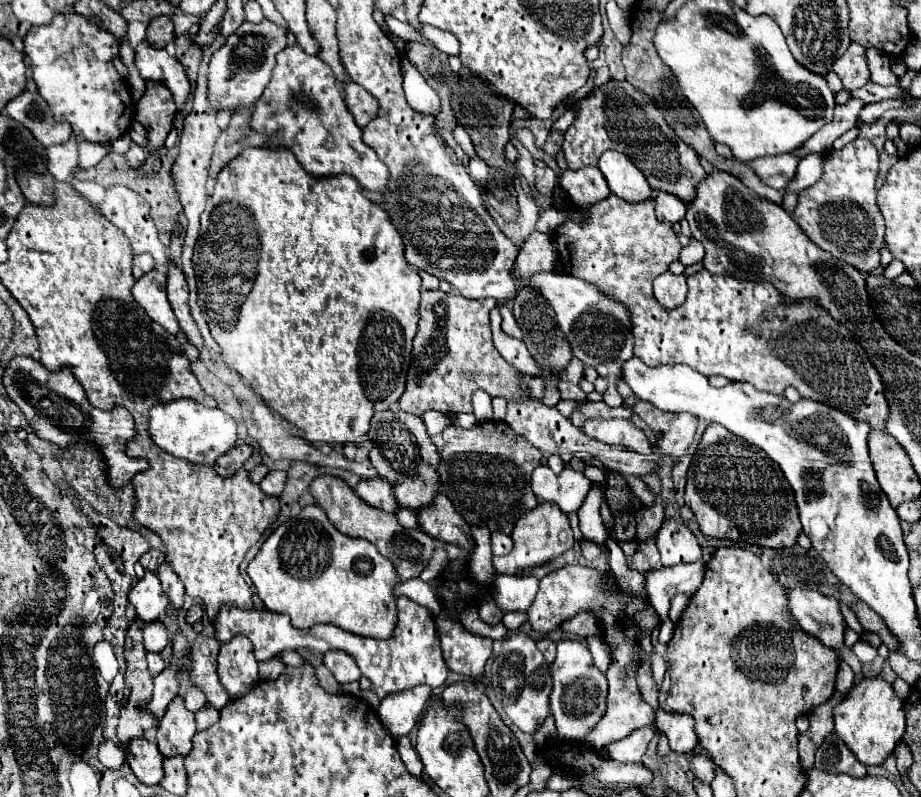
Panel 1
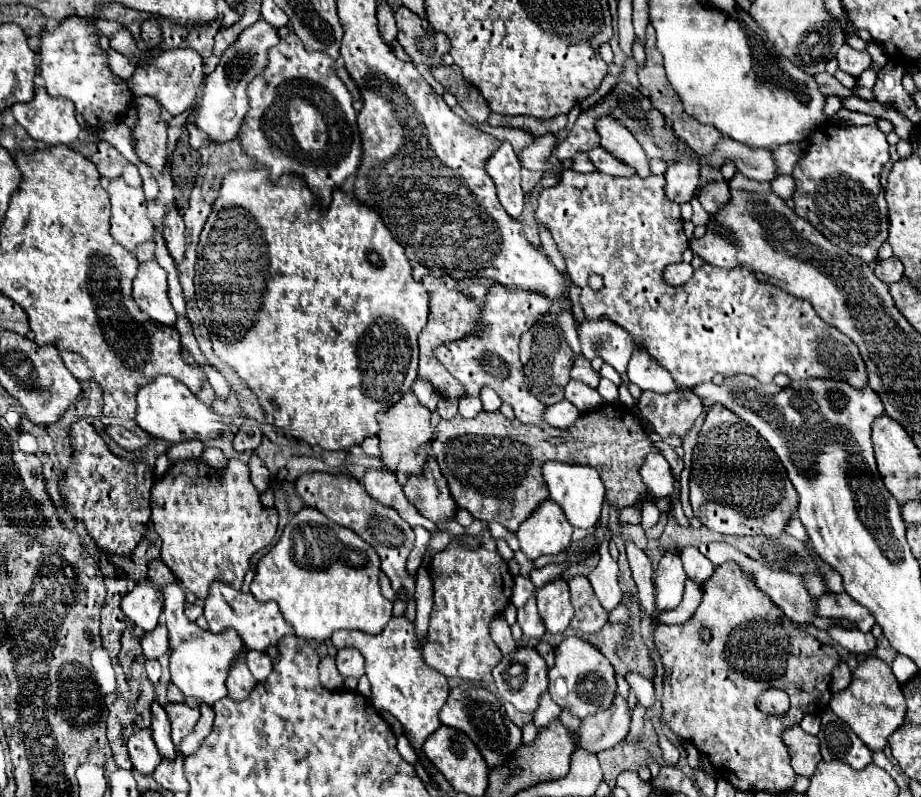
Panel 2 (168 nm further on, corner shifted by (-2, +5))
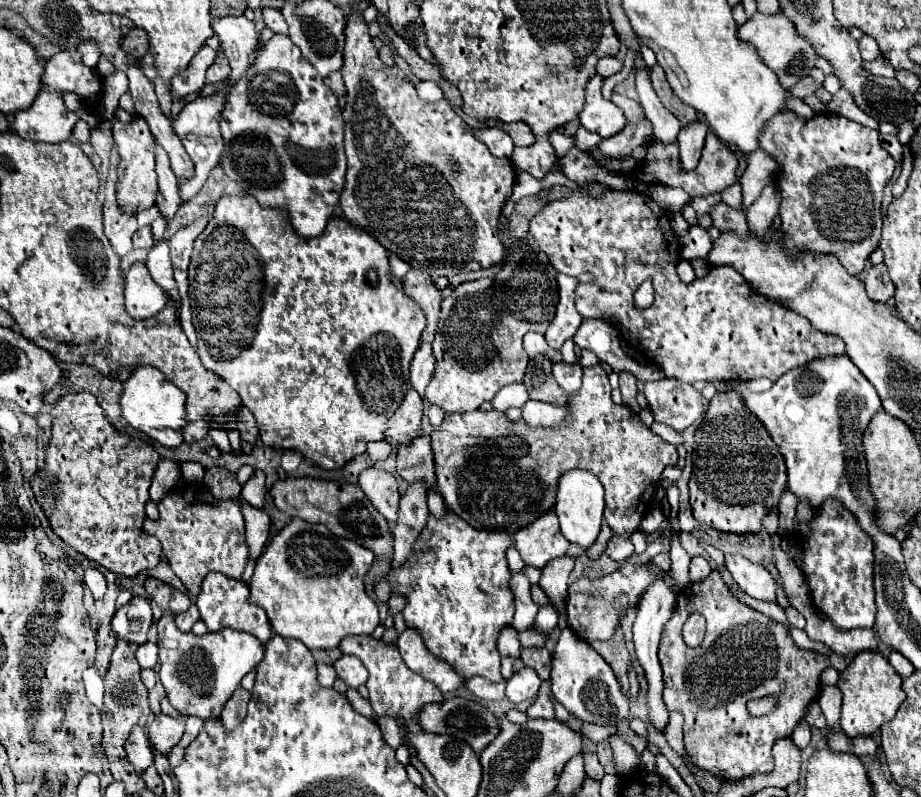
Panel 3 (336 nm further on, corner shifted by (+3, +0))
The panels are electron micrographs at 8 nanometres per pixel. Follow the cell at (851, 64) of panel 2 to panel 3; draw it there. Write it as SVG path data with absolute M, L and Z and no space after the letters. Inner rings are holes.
M879 56L873 62L863 62L863 68L875 76L887 76L887 78L895 78L895 68L887 62L887 58Z

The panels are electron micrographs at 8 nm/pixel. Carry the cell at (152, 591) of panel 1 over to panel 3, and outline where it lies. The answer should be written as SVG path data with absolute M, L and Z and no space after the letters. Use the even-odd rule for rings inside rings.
M135 596L129 604L121 606L115 612L111 620L111 628L119 638L133 644L143 644L147 642L147 632L151 628L151 622L153 622L153 614L149 600Z

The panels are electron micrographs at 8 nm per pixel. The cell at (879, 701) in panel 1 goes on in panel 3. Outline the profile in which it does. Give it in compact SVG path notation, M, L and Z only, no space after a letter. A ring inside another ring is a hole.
M865 650L863 654L857 654L853 662L841 672L837 688L843 692L841 728L849 738L873 736L873 732L881 728L883 722L895 718L895 712L905 698L899 674L877 650Z

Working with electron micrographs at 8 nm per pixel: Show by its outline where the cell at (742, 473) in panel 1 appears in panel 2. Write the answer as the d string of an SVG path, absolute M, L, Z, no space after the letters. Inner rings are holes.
M714 405L700 429L692 455L690 505L710 531L724 535L780 537L796 513L798 493L770 445L732 411Z

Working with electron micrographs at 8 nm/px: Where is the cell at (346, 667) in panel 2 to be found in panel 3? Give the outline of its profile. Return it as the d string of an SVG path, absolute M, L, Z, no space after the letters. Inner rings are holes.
M341 656L335 664L337 676L349 686L349 688L359 688L361 684L367 682L367 670L363 662L357 656Z

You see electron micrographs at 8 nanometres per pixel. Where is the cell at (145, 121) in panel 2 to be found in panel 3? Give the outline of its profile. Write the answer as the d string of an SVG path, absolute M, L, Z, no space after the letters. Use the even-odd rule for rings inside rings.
M143 118L133 120L131 124L123 124L113 120L113 138L119 150L119 166L117 166L117 202L127 210L127 214L137 214L139 210L147 210L155 204L157 194L157 174L155 174L155 138Z

